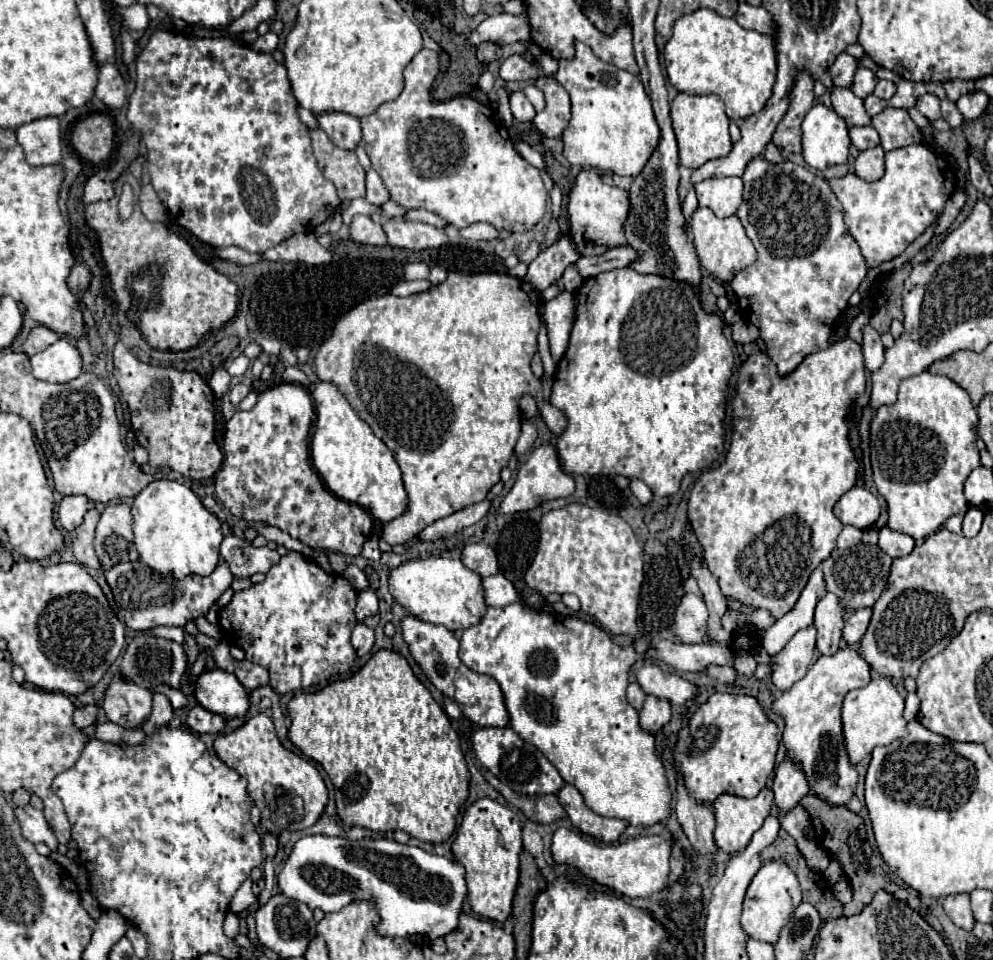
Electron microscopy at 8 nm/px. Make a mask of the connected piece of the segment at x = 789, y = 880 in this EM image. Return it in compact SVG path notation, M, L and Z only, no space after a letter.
M780 860L764 862L748 886L748 892L744 898L744 910L740 918L742 928L750 938L774 944L776 938L780 936L780 930L786 926L790 914L796 910L800 902L802 902L802 892L800 892L800 882L796 874Z

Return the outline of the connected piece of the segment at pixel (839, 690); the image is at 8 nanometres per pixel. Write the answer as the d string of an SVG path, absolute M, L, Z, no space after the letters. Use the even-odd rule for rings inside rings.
M842 648L834 656L820 656L808 674L786 690L772 704L772 712L784 720L782 742L786 758L792 758L808 778L810 794L816 794L828 806L846 806L854 796L858 772L848 760L842 732L842 700L852 688L870 682L870 666L852 648Z

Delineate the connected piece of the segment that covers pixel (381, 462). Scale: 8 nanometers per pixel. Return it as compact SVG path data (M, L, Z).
M314 380L308 386L308 392L314 398L314 432L312 432L312 464L324 484L338 498L354 502L368 510L376 520L390 522L406 510L406 490L402 484L400 468L392 452L384 446L380 438L374 436L372 428L358 418L344 394L336 384Z

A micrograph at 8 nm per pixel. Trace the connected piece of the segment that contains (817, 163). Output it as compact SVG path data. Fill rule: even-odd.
M816 104L802 122L802 154L810 168L824 172L848 160L846 122L830 108Z

